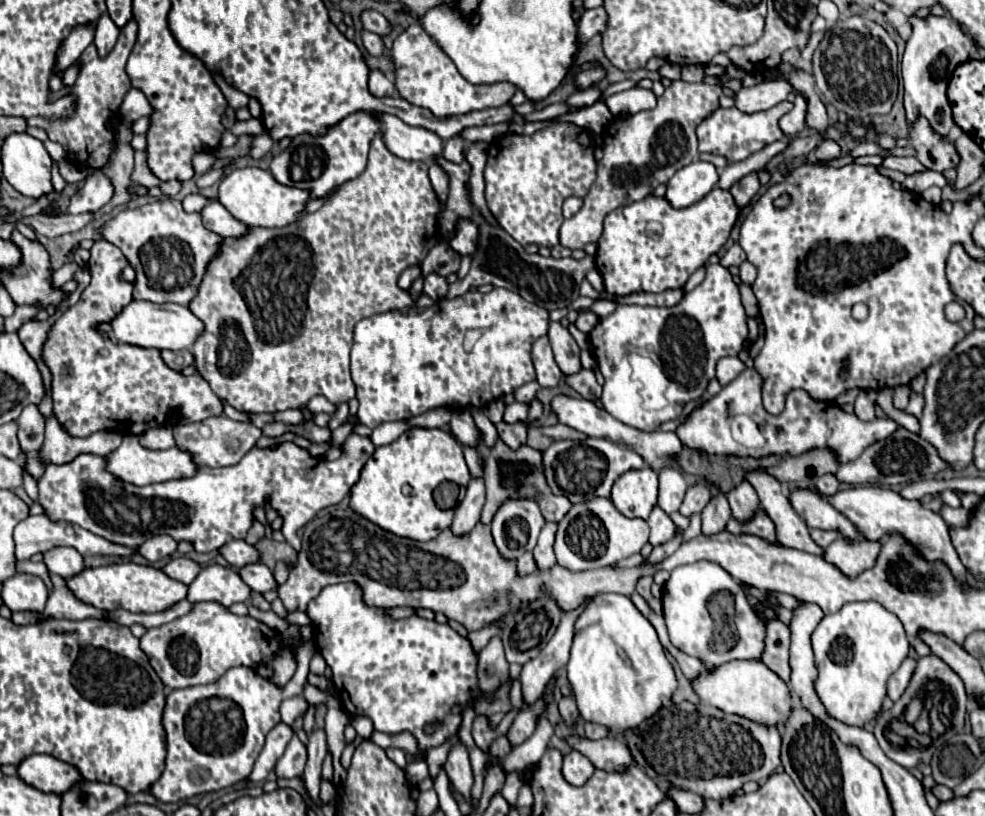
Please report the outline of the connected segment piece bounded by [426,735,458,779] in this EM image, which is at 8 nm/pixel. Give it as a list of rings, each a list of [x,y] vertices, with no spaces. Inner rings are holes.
[[[454,735],[452,739],[448,739],[446,743],[434,747],[434,749],[426,749],[426,761],[428,761],[428,765],[430,765],[430,777],[432,777],[432,779],[436,777],[438,769],[446,763],[446,755],[448,755],[452,743],[456,743],[456,741],[458,741],[458,735]]]

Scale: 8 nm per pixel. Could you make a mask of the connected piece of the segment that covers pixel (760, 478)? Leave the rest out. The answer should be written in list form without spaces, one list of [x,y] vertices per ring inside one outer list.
[[[748,471],[746,479],[758,493],[760,505],[774,521],[778,541],[784,547],[800,549],[812,555],[824,553],[824,549],[810,537],[810,527],[806,525],[806,521],[802,521],[802,517],[798,517],[798,513],[790,505],[784,493],[784,485],[778,479],[770,477],[766,471]]]

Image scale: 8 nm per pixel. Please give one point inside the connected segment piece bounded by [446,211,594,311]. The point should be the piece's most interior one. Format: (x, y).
(499, 261)

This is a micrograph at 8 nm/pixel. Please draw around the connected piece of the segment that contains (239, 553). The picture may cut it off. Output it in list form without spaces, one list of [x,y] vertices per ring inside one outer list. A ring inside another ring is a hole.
[[[228,541],[226,545],[222,545],[220,555],[232,565],[232,567],[242,567],[248,563],[258,561],[258,553],[252,545],[248,545],[246,541]]]

